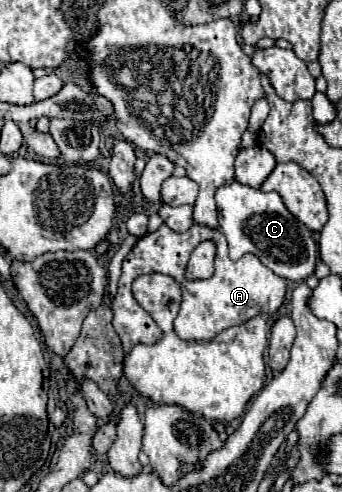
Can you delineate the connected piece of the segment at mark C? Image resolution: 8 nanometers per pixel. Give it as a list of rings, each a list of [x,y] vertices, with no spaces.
[[[233,181],[215,193],[215,201],[219,211],[219,231],[227,237],[229,257],[233,261],[251,253],[283,279],[303,281],[313,275],[317,263],[313,233],[287,211],[279,193],[263,193],[261,189]]]

